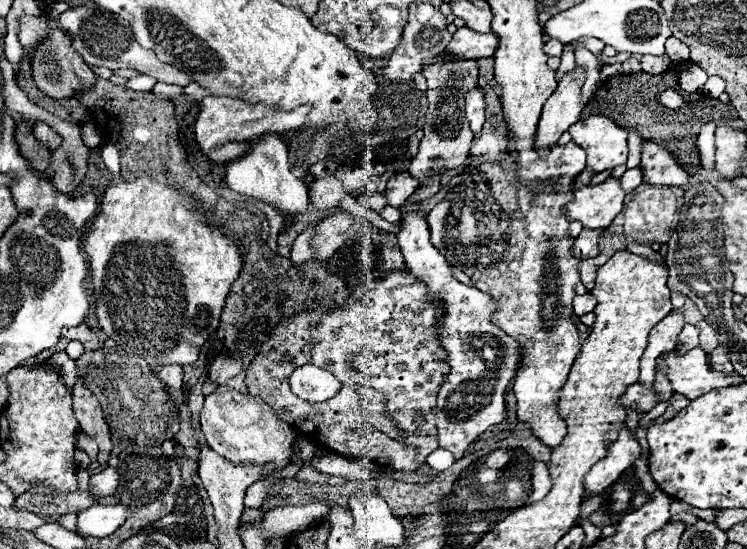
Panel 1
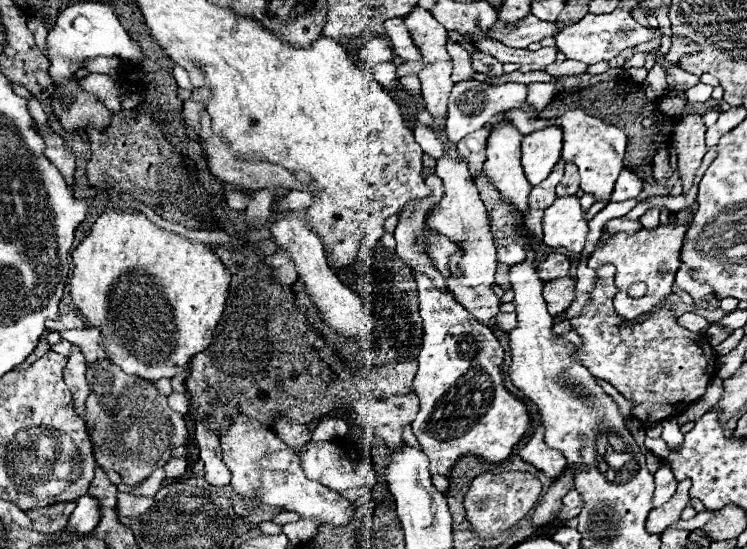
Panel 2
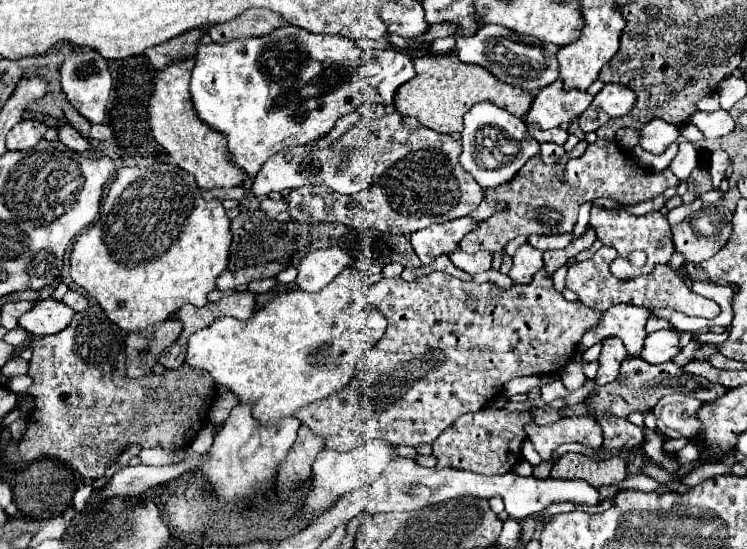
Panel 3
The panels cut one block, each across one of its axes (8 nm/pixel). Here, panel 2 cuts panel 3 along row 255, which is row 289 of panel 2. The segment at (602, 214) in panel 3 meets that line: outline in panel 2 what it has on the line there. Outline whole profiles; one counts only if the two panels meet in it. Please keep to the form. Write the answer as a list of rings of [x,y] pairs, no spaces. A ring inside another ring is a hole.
[[[670,214],[666,226],[658,226],[652,232],[640,230],[632,236],[618,232],[614,236],[610,236],[602,248],[594,250],[594,254],[588,260],[588,268],[598,270],[600,266],[606,266],[608,262],[612,262],[616,266],[614,284],[616,284],[618,292],[614,296],[614,308],[616,308],[618,316],[622,316],[628,322],[636,320],[644,314],[650,314],[654,308],[658,308],[662,302],[666,302],[672,296],[674,276],[676,276],[680,262],[682,262],[680,250],[684,244],[684,232],[686,232],[684,226],[674,226],[674,214]],[[636,282],[646,284],[646,294],[640,298],[634,298],[628,294],[630,286]]]

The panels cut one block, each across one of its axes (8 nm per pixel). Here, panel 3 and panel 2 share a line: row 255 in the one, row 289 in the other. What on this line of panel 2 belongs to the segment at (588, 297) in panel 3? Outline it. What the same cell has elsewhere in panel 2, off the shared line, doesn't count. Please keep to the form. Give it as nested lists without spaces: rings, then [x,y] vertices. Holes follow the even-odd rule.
[[[602,266],[596,276],[598,280],[590,292],[590,304],[580,318],[570,320],[572,328],[582,338],[582,348],[578,348],[580,360],[594,376],[610,382],[624,398],[638,406],[638,410],[632,412],[638,420],[660,422],[684,412],[704,396],[708,382],[716,374],[716,358],[710,342],[706,342],[704,334],[682,328],[676,316],[672,316],[670,302],[640,324],[626,322],[612,306],[614,266]]]

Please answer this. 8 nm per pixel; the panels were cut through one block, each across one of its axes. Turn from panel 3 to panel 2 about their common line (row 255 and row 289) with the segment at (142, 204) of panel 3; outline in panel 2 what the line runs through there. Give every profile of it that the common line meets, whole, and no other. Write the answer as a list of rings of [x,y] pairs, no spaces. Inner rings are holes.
[[[106,208],[74,250],[72,262],[72,302],[82,316],[102,332],[108,358],[126,374],[136,374],[152,382],[172,378],[210,344],[212,332],[226,306],[230,272],[206,244],[154,226],[144,212],[128,214],[124,210]]]

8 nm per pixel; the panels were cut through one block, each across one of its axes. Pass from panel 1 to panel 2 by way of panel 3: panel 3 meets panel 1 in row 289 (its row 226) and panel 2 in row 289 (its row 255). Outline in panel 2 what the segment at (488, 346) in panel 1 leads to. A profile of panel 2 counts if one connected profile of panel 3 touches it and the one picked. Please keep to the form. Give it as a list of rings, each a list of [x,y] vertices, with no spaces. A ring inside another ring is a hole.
[[[412,270],[412,276],[418,286],[424,326],[418,372],[412,382],[420,398],[420,412],[412,422],[412,430],[422,452],[430,458],[430,474],[450,472],[450,468],[468,454],[486,462],[504,462],[530,424],[528,408],[504,388],[500,370],[504,348],[498,344],[494,332],[476,322],[450,292],[442,292],[428,276],[416,270]]]

